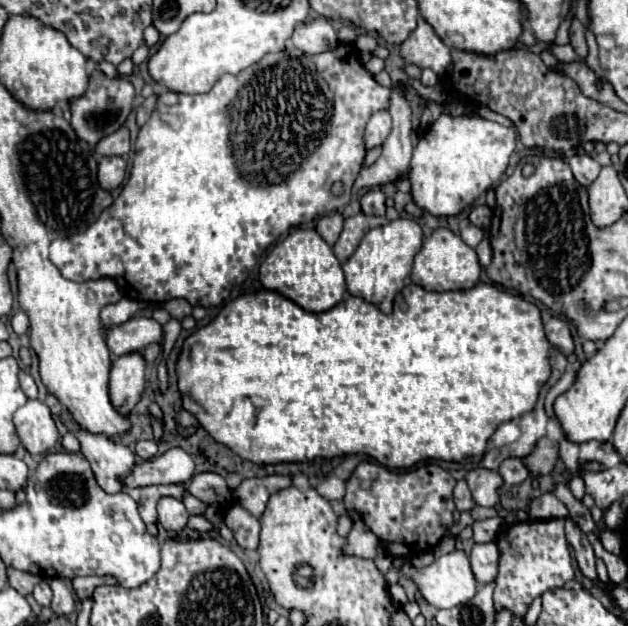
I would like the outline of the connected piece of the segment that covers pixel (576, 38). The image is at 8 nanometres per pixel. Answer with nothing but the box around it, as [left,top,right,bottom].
[570,21,588,59]

